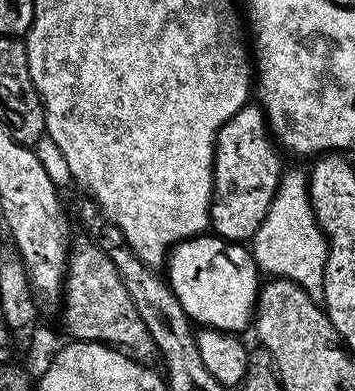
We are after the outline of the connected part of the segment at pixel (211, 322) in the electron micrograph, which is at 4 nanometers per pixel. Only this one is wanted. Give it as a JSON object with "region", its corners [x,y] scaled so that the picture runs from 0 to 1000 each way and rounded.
{"region":[[[569,598],[541,614],[515,614],[487,627],[470,657],[470,724],[479,742],[504,762],[504,783],[532,808],[546,831],[583,839],[614,839],[631,849],[687,852],[687,839],[704,836],[718,808],[724,749],[741,724],[730,703],[724,662],[687,621],[628,614],[608,598]]]}

